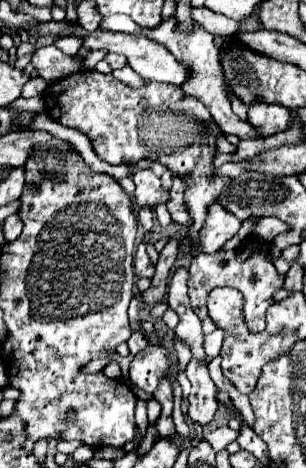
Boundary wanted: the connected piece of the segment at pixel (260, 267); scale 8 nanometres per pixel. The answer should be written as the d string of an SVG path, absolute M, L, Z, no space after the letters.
M257 244L255 252L249 246L241 246L241 248L229 250L229 252L215 252L215 254L195 256L191 260L189 282L187 282L193 312L201 320L205 320L207 318L207 310L205 310L207 292L211 292L215 286L233 286L243 294L243 300L245 300L243 312L245 312L245 322L247 322L249 330L261 332L265 328L265 312L273 304L273 292L281 290L281 286L283 286L283 276L279 276L275 266L265 260L265 250L267 248L269 248L269 244L263 244L263 246Z

